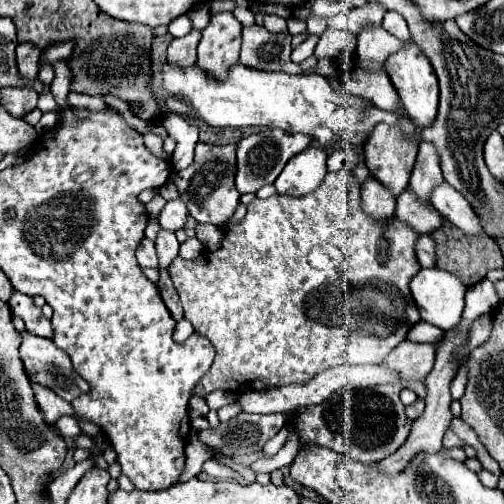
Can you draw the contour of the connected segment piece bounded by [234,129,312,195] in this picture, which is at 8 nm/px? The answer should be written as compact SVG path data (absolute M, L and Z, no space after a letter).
M264 129L260 133L242 139L236 147L236 175L234 175L236 189L244 195L244 193L254 193L268 183L274 183L284 165L294 155L302 153L310 145L310 141L312 139L308 139L308 135L288 135L286 131L276 131L276 129Z

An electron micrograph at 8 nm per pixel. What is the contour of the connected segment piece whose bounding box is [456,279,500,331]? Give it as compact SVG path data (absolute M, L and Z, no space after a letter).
M484 279L484 281L476 283L474 287L470 287L466 297L468 297L468 303L466 303L466 309L462 313L462 321L456 327L456 331L468 329L474 323L476 317L480 317L484 313L492 313L494 307L500 303L494 285L488 279Z

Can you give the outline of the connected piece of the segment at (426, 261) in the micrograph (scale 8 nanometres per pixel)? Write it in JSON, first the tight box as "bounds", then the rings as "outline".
{"bounds":[416,235,434,267],"outline":[[[418,235],[416,259],[420,267],[434,267],[434,241],[430,239],[430,235]]]}

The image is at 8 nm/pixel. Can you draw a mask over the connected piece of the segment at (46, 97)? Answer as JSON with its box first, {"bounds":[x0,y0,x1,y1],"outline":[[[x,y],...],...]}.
{"bounds":[37,84,58,113],"outline":[[[44,84],[44,91],[42,95],[39,96],[37,108],[43,113],[52,110],[58,110],[54,96],[52,95],[48,85]]]}

